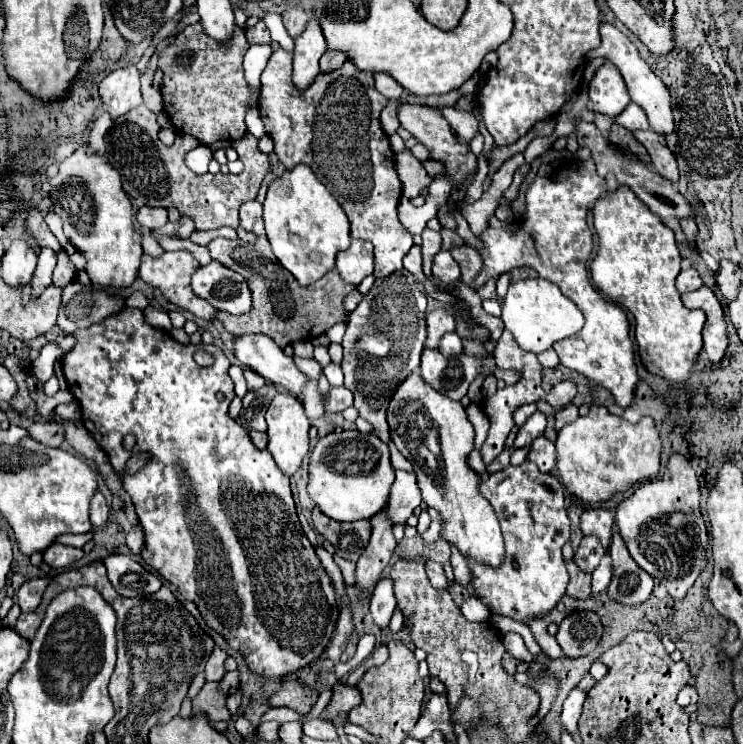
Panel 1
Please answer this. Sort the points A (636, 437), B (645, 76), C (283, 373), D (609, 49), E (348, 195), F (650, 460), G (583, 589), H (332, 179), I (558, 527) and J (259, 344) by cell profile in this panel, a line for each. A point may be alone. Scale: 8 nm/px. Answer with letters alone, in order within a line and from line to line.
A F
B D
C J
E H
G
I

